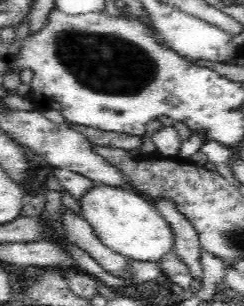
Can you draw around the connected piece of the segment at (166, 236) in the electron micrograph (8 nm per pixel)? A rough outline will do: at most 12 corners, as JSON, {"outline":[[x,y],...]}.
{"outline":[[101,185],[82,217],[109,249],[158,265],[173,233],[151,200]]}

